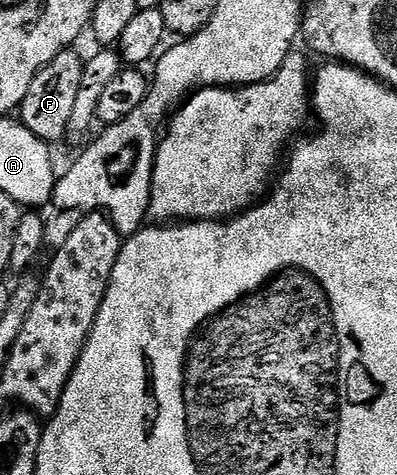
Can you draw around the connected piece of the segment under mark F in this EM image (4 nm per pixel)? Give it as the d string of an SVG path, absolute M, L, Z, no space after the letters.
M65 50L46 66L42 66L42 70L38 70L18 109L18 119L30 135L46 141L50 146L56 146L59 140L63 141L67 137L74 101L78 99L78 85L82 82L84 62L85 57L79 56L76 50Z

